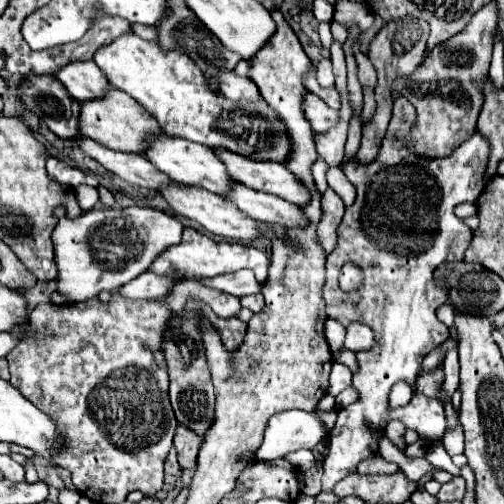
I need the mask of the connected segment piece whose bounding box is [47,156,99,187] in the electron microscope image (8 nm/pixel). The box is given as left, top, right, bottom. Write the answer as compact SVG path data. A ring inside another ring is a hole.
M53 156L47 158L47 173L49 173L51 179L55 179L59 183L65 183L69 187L77 187L81 183L93 185L93 187L99 185L99 181L95 177L91 177L91 175L79 171L77 167L71 167L71 165L67 165L67 163L63 163Z

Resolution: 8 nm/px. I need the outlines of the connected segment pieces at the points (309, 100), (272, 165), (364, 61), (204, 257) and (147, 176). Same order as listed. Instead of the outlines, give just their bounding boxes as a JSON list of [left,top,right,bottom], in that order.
[[303,93,339,133],[213,147,307,205],[352,40,377,87],[149,227,269,281],[73,135,169,191]]

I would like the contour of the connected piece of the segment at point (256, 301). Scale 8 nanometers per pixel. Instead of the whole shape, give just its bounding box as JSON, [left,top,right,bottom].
[241,293,265,313]

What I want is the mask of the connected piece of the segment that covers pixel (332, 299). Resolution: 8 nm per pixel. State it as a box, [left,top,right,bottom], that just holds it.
[321,97,491,493]

